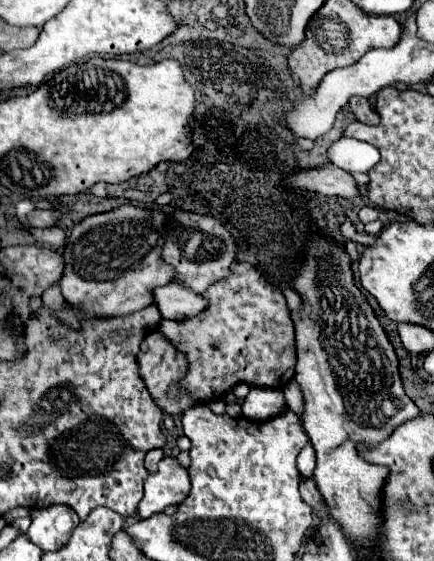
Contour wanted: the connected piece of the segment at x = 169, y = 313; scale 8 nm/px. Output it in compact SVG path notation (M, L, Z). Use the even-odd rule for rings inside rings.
M175 282L165 284L163 288L155 288L153 296L161 316L169 320L191 318L207 306L207 300L201 294L195 294L189 288Z

